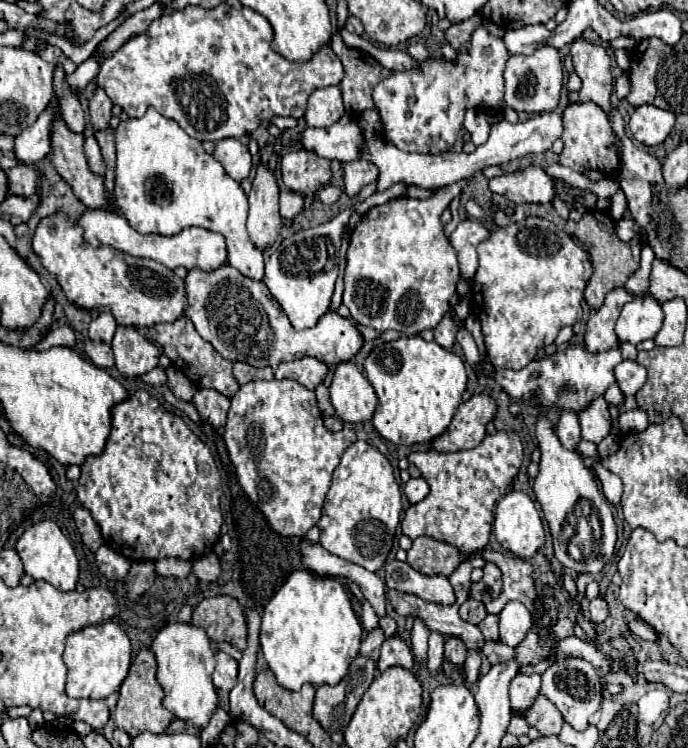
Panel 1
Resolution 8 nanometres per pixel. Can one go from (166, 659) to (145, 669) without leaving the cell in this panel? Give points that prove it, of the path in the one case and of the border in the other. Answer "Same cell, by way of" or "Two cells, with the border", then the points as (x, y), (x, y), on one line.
Two cells, with the border (150, 649), (156, 658), (157, 682), (165, 691), (163, 706), (169, 712), (172, 712), (174, 717)

